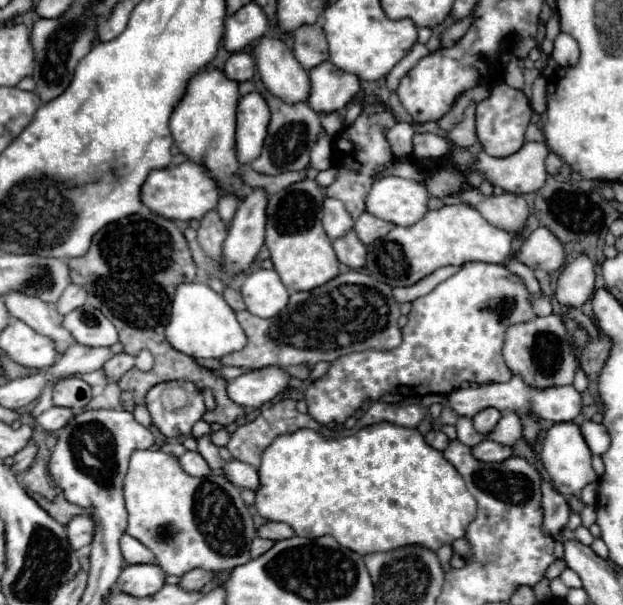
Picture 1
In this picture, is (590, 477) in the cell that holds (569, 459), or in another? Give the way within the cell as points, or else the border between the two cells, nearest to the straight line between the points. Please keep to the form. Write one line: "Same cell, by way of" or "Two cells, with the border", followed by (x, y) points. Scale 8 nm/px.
Same cell, by way of (578, 471)

